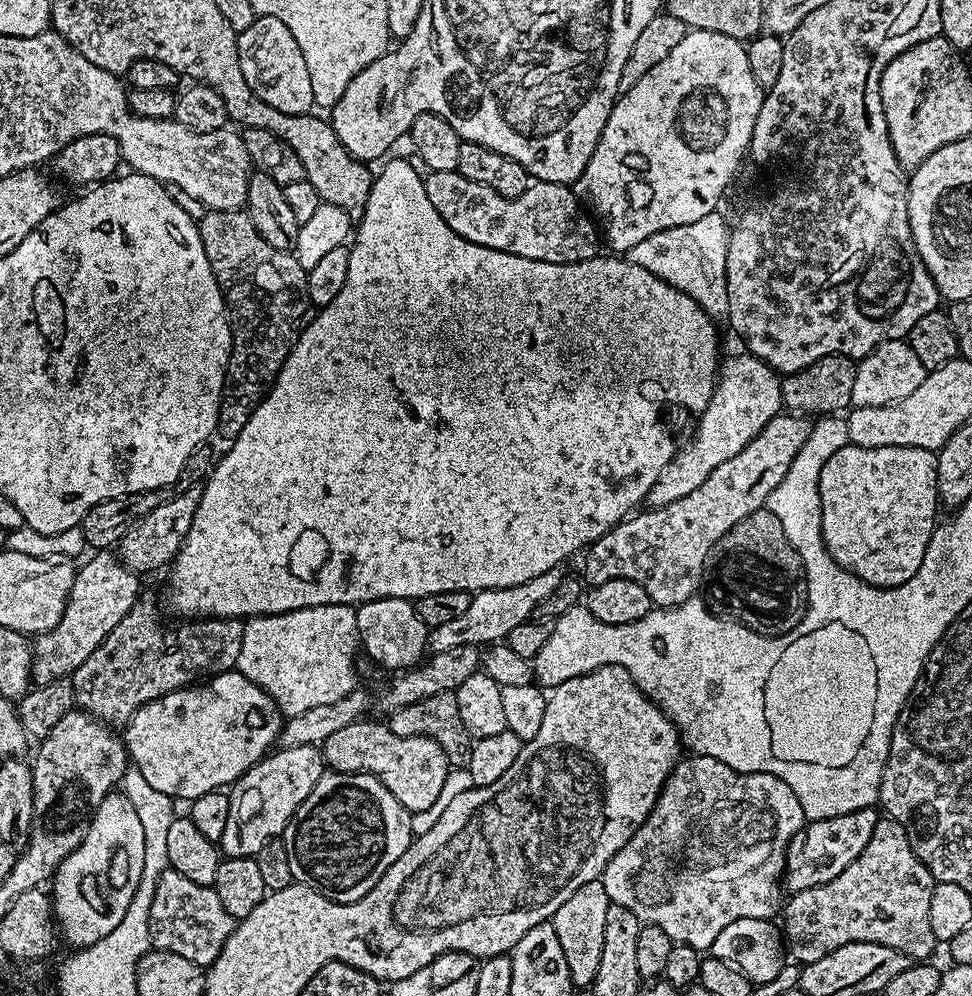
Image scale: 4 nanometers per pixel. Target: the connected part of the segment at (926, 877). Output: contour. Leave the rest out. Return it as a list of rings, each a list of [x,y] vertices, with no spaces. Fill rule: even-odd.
[[[877,819],[866,850],[838,878],[787,897],[782,908],[787,951],[795,963],[803,966],[826,958],[838,946],[870,942],[890,946],[913,961],[927,961],[938,948],[934,930],[930,930],[933,883],[930,870],[914,854],[906,830],[893,820]]]

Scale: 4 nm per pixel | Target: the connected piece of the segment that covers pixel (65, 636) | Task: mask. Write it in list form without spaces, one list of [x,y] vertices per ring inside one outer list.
[[[108,550],[97,551],[84,565],[81,563],[76,573],[74,586],[68,595],[68,605],[58,626],[54,626],[48,632],[39,633],[31,641],[33,681],[37,685],[42,685],[71,677],[72,672],[78,670],[78,666],[82,666],[82,662],[86,662],[86,658],[90,658],[90,654],[94,654],[94,650],[98,650],[98,646],[102,646],[102,642],[108,637],[110,630],[114,630],[114,626],[118,626],[118,622],[122,622],[122,618],[126,618],[126,614],[130,614],[130,610],[142,595],[140,580],[141,577],[137,573],[130,571]]]

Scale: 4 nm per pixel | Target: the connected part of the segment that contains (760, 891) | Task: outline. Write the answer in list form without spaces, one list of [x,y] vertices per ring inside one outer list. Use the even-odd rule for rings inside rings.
[[[696,754],[691,758],[693,760],[681,759],[672,769],[667,782],[664,783],[664,789],[660,791],[660,797],[654,810],[648,816],[648,821],[630,838],[630,842],[621,850],[620,854],[612,859],[611,874],[605,875],[603,882],[609,901],[618,906],[626,906],[626,910],[630,910],[630,914],[637,916],[641,924],[662,926],[662,930],[666,930],[666,934],[670,934],[673,942],[708,950],[711,949],[714,938],[718,938],[718,934],[722,934],[722,930],[726,930],[726,926],[730,926],[730,922],[738,922],[738,918],[772,920],[775,917],[775,912],[777,915],[781,911],[782,896],[780,900],[780,892],[782,893],[784,857],[788,854],[788,843],[794,838],[794,834],[798,834],[804,827],[806,817],[802,810],[802,802],[798,802],[794,790],[790,790],[790,786],[786,786],[786,782],[782,782],[782,778],[765,772],[730,770],[730,766],[726,766],[726,762],[718,762],[718,758],[709,756]],[[656,840],[660,840],[660,876],[652,876],[656,872]]]

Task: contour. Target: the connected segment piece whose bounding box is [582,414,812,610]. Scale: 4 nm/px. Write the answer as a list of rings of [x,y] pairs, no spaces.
[[[781,414],[770,418],[770,422],[762,426],[758,435],[742,450],[738,450],[734,458],[722,462],[722,466],[718,466],[714,474],[710,474],[710,478],[706,478],[706,482],[698,486],[698,490],[686,494],[686,498],[678,498],[678,502],[670,502],[670,506],[637,511],[615,524],[606,534],[602,534],[602,538],[589,544],[582,556],[585,576],[583,579],[593,585],[610,582],[610,578],[630,578],[630,582],[638,582],[638,586],[642,586],[642,590],[650,594],[653,605],[660,610],[677,608],[682,602],[693,599],[701,587],[704,563],[708,561],[713,546],[735,524],[742,522],[746,514],[754,514],[754,510],[767,505],[770,494],[774,494],[778,482],[786,478],[790,462],[794,462],[811,429],[812,424],[800,414]]]

